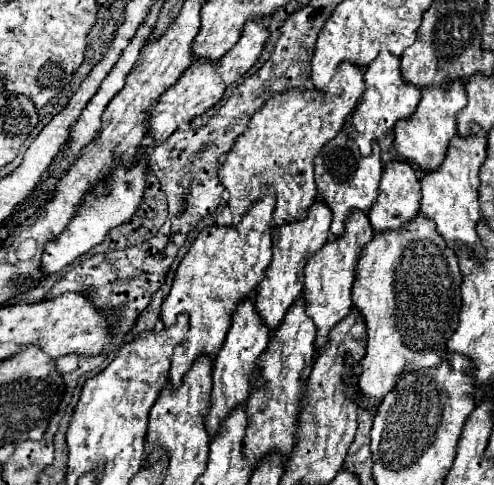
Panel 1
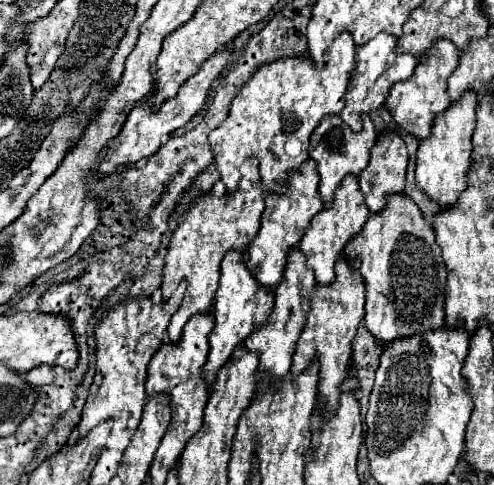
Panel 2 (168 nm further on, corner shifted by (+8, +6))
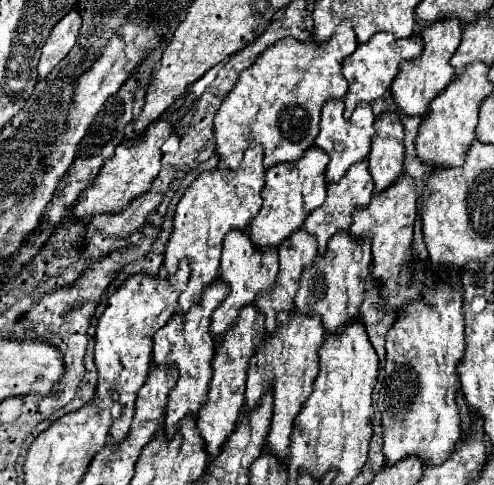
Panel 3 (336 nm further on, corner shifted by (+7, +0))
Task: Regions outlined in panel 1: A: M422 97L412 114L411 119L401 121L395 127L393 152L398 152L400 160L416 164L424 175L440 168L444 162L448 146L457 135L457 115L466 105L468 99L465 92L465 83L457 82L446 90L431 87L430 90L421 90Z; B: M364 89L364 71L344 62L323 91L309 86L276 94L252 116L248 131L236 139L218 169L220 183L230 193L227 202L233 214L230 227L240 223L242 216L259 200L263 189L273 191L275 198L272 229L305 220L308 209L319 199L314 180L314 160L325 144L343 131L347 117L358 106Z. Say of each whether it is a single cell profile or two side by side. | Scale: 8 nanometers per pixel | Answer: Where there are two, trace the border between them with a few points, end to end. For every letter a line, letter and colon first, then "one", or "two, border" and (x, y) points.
A: one
B: one

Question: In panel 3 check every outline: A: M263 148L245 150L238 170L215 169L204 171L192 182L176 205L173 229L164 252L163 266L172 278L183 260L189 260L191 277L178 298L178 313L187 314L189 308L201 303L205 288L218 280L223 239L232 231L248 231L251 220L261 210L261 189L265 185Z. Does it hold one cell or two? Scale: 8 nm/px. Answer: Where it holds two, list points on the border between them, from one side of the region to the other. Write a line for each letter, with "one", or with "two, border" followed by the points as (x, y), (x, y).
A: one

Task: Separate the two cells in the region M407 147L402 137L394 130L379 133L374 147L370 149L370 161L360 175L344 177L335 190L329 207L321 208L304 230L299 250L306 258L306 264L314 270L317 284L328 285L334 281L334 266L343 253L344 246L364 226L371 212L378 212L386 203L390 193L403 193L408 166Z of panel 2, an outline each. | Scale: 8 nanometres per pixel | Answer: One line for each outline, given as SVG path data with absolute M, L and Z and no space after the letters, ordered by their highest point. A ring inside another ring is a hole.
M388 129L379 133L374 147L370 149L370 161L363 172L358 175L360 191L371 212L378 212L386 203L390 193L403 193L406 183L406 167L408 166L407 147L402 137L394 130Z
M358 175L344 177L335 190L331 205L321 208L320 212L315 214L300 239L299 250L304 254L307 266L314 270L317 284L328 285L334 281L334 266L343 253L344 246L360 232L370 214L364 195L360 191Z

